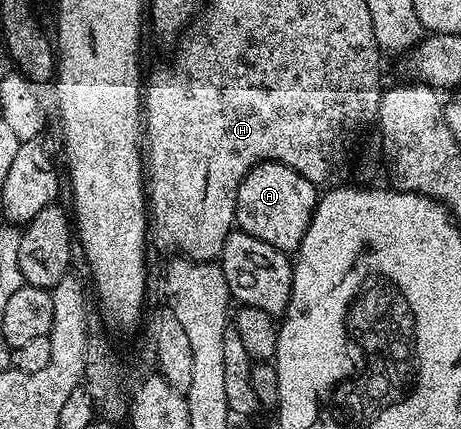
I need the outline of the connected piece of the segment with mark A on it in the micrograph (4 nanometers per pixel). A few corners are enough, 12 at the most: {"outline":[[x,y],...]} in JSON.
{"outline":[[282,163],[239,185],[236,226],[296,252],[318,188]]}

